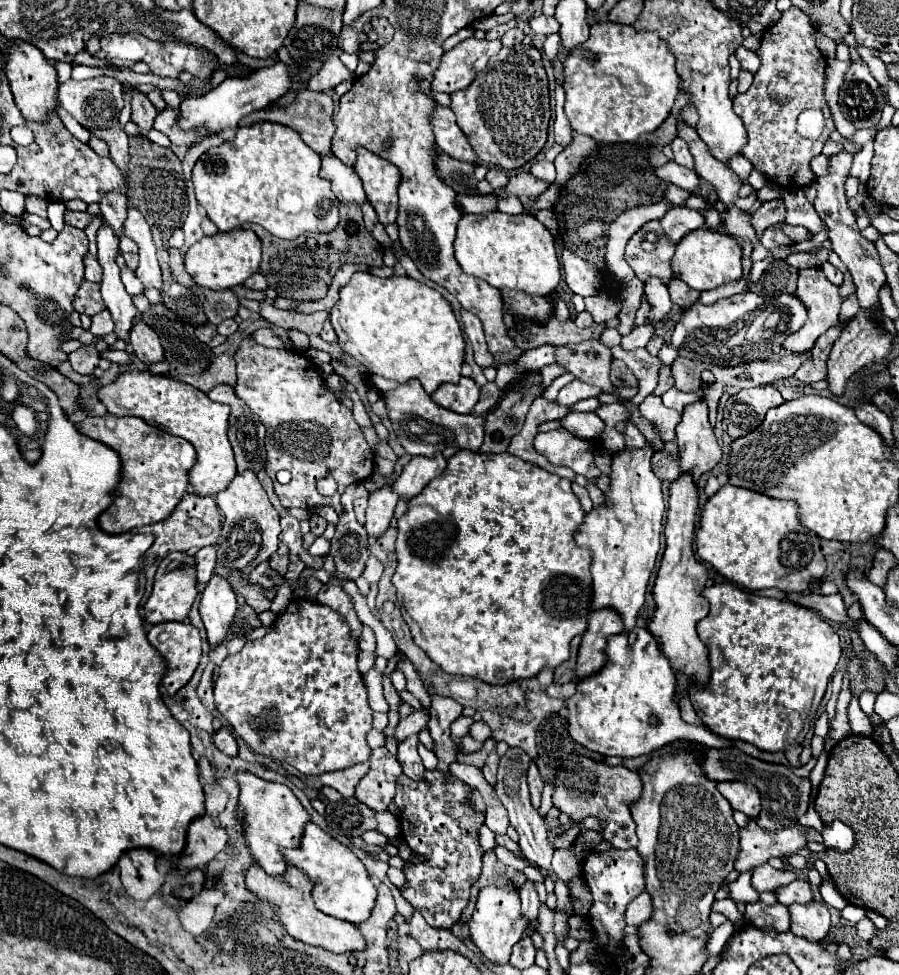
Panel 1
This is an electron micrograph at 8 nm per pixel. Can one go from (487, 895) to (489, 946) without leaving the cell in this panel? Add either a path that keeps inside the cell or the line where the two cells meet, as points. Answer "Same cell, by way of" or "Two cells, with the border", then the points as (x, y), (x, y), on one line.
Same cell, by way of (493, 922)

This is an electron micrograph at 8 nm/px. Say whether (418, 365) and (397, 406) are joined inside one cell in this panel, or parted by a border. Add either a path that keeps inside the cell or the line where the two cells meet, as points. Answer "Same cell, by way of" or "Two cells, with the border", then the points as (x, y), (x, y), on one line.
Two cells, with the border (399, 384), (406, 384), (409, 383), (411, 380), (418, 380), (422, 384), (422, 387), (426, 390), (426, 393), (430, 394)

